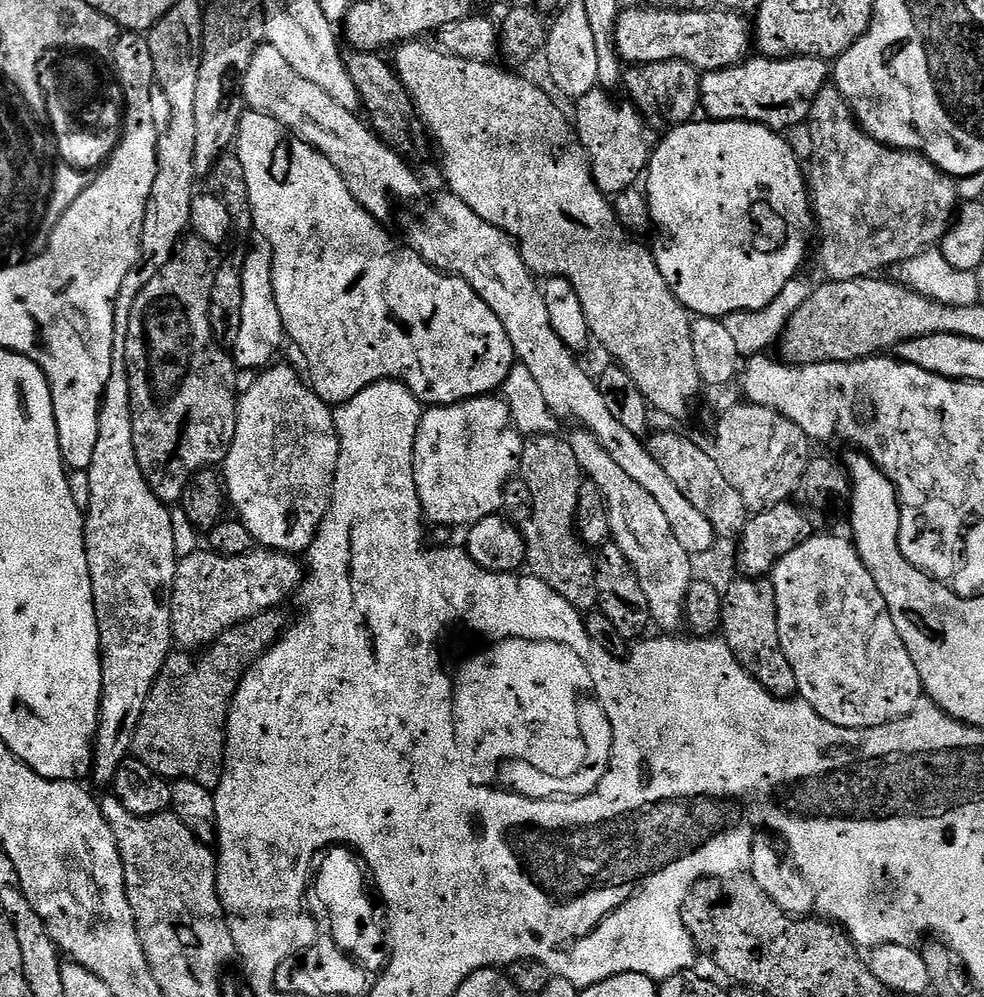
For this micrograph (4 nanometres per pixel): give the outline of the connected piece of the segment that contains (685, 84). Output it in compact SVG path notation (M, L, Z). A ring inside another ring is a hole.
M667 60L629 67L622 76L627 99L645 121L661 120L664 126L687 124L697 115L701 73L684 60Z

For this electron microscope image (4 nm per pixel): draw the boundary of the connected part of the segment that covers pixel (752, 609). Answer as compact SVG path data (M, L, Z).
M737 578L727 589L723 589L721 602L720 628L722 639L730 646L734 658L744 667L771 696L786 700L797 695L794 670L790 670L790 662L782 650L782 642L778 638L778 618L776 617L776 599L774 586L768 578Z

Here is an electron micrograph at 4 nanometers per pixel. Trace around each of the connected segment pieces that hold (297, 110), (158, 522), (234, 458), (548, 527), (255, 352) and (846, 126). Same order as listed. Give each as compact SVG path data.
M267 42L256 49L256 53L250 58L250 66L245 70L242 77L242 100L245 105L253 112L261 112L287 128L289 132L295 134L299 139L312 145L316 151L321 152L325 158L331 160L339 170L340 175L344 177L346 186L351 190L356 201L363 206L371 216L377 220L387 221L388 211L392 208L392 196L396 200L416 200L420 196L420 180L412 173L412 168L392 149L363 119L359 120L356 112L346 110L326 94L326 90L321 90L319 86L314 86L314 82L306 82L270 46Z
M117 354L112 358L112 373L110 378L106 382L104 387L104 399L100 402L100 417L98 418L98 442L94 446L94 458L90 462L90 466L86 470L86 476L88 476L88 508L86 504L86 515L84 518L84 545L86 546L86 558L88 559L88 565L90 566L90 578L92 579L92 593L94 594L94 610L96 611L96 617L98 618L98 634L100 635L100 665L102 666L102 694L100 695L100 721L98 722L98 730L96 731L96 746L92 754L92 770L90 773L90 780L93 780L96 784L104 784L104 786L111 785L112 779L116 777L116 771L118 766L122 761L129 759L130 753L132 752L132 739L136 733L136 727L142 716L142 710L146 706L148 701L148 695L150 690L154 686L154 682L162 666L168 660L170 653L174 648L174 641L172 639L172 606L170 603L170 589L174 578L176 577L176 565L178 563L178 551L176 552L176 528L172 525L172 516L170 513L169 505L163 504L160 499L155 496L152 492L152 488L147 482L146 477L144 477L140 472L140 467L138 466L138 458L136 457L137 452L134 450L134 430L132 429L132 403L130 402L130 382L128 381L128 363L125 362L123 355Z
M277 362L257 375L250 390L242 393L235 407L234 438L222 465L227 499L231 507L232 504L236 507L235 515L248 528L253 541L271 551L289 554L307 553L312 545L332 500L332 483L340 453L333 409L318 398L301 373L300 376L290 365Z
M559 435L529 436L508 485L504 487L503 511L524 539L526 564L552 591L562 594L575 608L592 610L598 604L598 568L584 551L576 531L576 507L582 473L574 450Z
M259 239L256 248L247 256L240 274L241 304L232 357L237 367L260 370L271 363L286 333L273 296L272 247L264 239Z
M825 86L813 97L806 119L806 129L808 128L808 140L812 143L812 165L807 165L806 179L808 190L812 201L812 211L814 213L814 224L818 229L818 244L820 240L820 264L824 267L825 277L828 280L853 280L873 274L880 274L883 268L888 268L891 264L900 266L905 260L912 259L916 255L939 245L940 239L936 236L936 219L948 216L957 207L956 188L953 177L943 173L933 166L925 156L919 152L906 152L903 148L890 148L887 144L880 144L873 136L868 135L863 127L858 123L849 103L840 94L839 88L835 86Z

